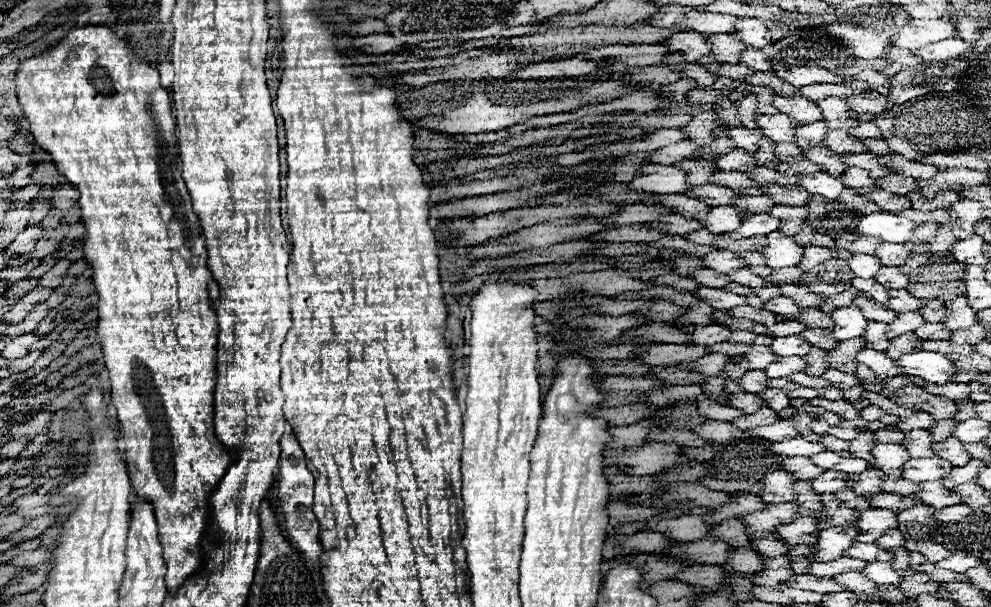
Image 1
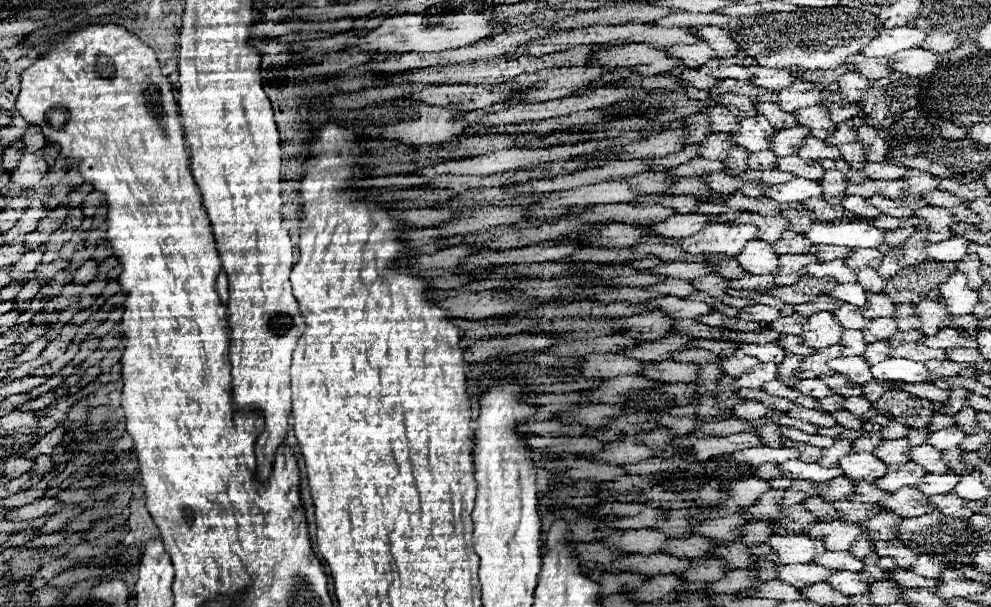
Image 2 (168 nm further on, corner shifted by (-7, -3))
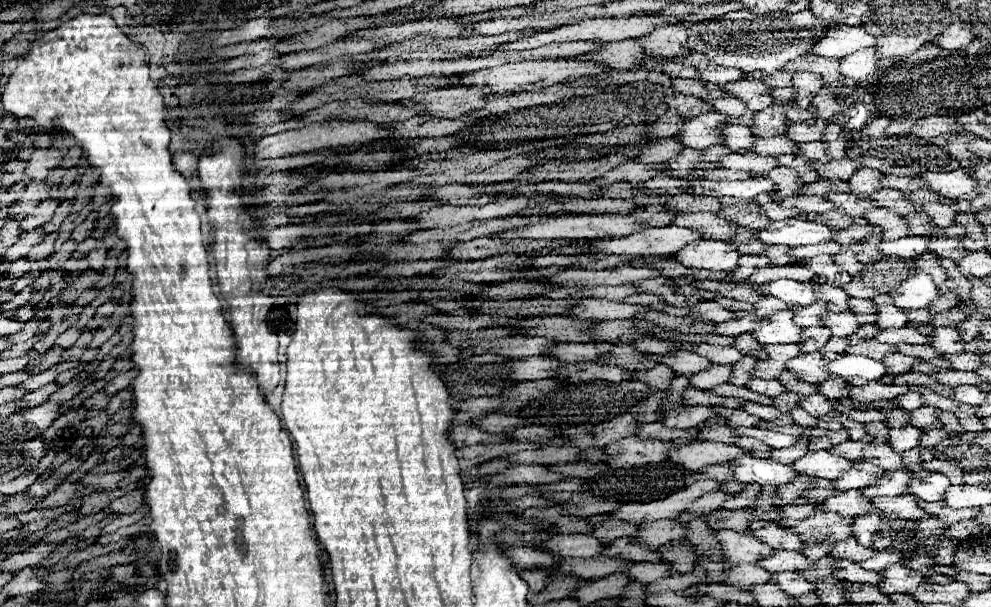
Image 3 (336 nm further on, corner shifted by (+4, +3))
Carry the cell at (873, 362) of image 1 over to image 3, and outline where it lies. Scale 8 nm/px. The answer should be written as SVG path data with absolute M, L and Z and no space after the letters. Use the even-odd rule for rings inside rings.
M822 352L800 354L800 356L792 358L786 368L796 372L804 382L812 382L812 384L822 384L824 380L830 378L828 362L826 362Z

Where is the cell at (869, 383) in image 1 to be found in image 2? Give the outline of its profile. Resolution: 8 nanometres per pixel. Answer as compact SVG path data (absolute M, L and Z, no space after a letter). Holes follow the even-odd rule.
M835 374L835 376L819 376L827 388L831 390L831 394L837 394L837 396L859 396L861 394L861 386L859 384L851 384L845 376L841 374Z

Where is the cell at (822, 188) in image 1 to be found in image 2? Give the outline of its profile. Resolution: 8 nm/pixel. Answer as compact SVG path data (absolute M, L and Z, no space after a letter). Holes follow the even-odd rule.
M793 178L785 184L777 184L777 186L767 186L763 190L763 196L773 200L773 202L801 202L807 200L811 196L821 196L823 188L819 182L815 180L807 180L807 178Z

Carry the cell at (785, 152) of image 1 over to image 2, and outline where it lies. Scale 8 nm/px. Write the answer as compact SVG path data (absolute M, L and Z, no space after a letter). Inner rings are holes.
M765 150L765 152L757 152L757 154L749 154L747 166L751 170L765 170L765 168L773 168L775 160L777 160L777 156L771 150Z

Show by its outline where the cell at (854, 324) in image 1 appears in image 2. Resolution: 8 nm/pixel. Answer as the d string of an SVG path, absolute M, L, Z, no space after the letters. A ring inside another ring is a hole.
M819 312L807 318L807 322L803 324L801 338L803 338L803 344L809 348L827 348L837 344L841 340L841 334L843 334L843 328L833 318L833 314Z

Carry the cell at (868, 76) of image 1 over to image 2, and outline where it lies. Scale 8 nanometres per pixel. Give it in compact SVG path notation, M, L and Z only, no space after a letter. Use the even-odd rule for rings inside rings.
M848 72L828 86L831 92L838 93L844 100L843 103L858 102L865 90L869 87L870 81L863 78L857 72Z

